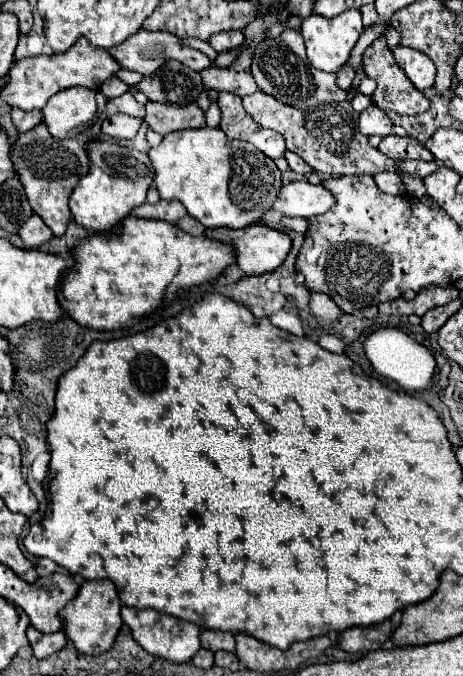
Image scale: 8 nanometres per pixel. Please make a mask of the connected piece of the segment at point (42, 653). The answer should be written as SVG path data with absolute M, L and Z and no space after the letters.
M29 626L27 638L29 638L29 644L33 648L33 656L39 660L53 656L55 652L59 652L67 644L67 636L63 630L53 632L53 634L39 634L33 626Z

